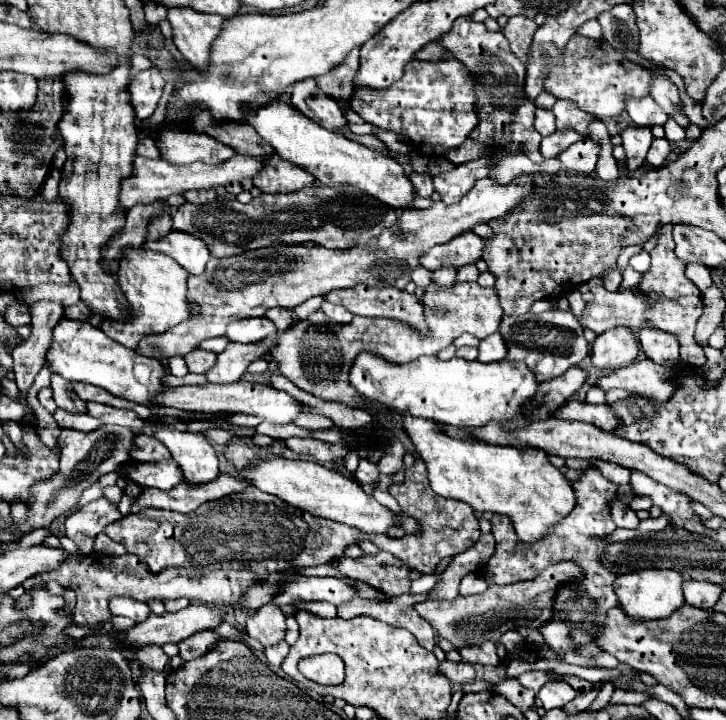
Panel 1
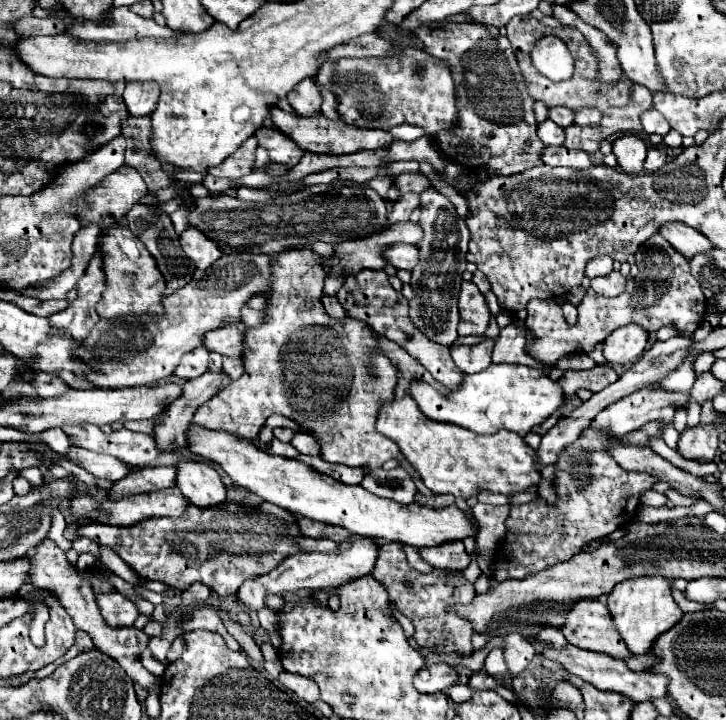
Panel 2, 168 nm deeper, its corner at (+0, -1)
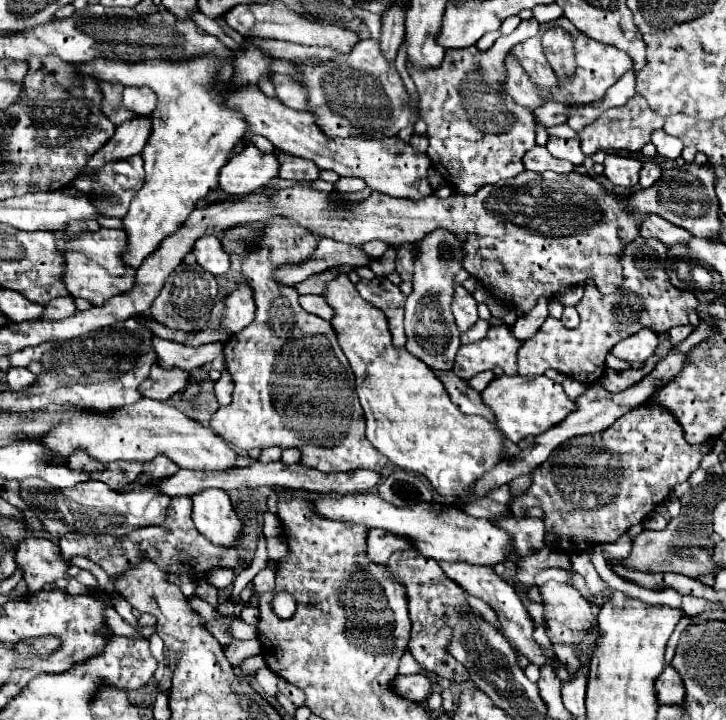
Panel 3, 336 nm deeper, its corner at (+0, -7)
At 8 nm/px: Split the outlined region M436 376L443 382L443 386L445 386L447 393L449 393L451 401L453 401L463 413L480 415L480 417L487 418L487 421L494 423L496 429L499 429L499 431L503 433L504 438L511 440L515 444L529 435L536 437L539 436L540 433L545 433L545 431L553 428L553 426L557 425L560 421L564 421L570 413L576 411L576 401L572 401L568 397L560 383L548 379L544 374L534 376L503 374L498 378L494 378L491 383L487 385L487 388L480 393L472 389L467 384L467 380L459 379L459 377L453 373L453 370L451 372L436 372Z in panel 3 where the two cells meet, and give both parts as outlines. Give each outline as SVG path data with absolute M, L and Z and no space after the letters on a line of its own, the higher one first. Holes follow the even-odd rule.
M436 372L437 378L443 382L443 386L449 393L451 401L459 407L465 414L480 415L480 417L487 418L487 421L494 423L496 417L492 414L491 409L484 405L481 392L478 393L472 389L467 380L459 379L451 372Z
M503 374L494 378L481 395L484 405L487 405L496 417L496 429L515 444L529 435L536 437L545 433L576 411L576 401L568 397L560 383L548 379L544 374Z

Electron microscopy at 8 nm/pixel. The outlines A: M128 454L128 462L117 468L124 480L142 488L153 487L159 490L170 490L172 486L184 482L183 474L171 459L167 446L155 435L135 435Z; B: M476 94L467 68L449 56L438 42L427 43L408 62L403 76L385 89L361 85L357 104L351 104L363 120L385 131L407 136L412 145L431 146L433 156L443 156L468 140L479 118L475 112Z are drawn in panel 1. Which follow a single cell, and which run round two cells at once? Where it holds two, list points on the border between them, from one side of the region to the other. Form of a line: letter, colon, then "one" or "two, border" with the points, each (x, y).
A: two, border (170, 458), (144, 461), (130, 459)
B: two, border (448, 56), (434, 61), (414, 59)

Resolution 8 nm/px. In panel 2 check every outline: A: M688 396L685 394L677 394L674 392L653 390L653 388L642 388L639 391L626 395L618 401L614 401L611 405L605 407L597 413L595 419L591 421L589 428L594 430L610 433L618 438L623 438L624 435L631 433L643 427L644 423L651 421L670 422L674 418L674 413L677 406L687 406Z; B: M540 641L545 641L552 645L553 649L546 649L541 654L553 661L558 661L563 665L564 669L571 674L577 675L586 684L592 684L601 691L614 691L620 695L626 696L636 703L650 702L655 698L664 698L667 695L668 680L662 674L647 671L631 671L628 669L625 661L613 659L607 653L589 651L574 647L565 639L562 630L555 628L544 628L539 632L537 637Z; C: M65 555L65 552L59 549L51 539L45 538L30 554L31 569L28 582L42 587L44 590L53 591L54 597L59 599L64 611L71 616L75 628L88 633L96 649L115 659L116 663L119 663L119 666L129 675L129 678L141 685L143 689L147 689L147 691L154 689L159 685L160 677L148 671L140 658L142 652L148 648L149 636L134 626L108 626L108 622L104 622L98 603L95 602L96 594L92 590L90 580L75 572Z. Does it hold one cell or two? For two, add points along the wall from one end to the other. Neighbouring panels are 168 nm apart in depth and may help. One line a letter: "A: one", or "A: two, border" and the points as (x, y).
A: one
B: one
C: one

